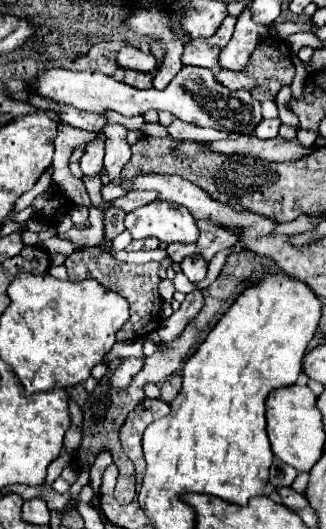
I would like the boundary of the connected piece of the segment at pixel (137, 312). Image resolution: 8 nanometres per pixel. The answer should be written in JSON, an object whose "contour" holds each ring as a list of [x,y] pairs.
{"contour":[[[99,246],[95,248],[81,248],[75,250],[67,260],[65,260],[65,268],[69,274],[71,282],[81,282],[87,278],[97,280],[99,284],[107,286],[109,290],[115,290],[117,294],[123,294],[123,298],[129,302],[131,308],[131,318],[127,320],[127,324],[121,328],[119,334],[119,342],[131,340],[131,338],[143,338],[151,332],[155,332],[161,324],[161,316],[159,316],[159,308],[161,308],[161,296],[159,296],[159,262],[147,262],[147,264],[125,264],[125,262],[117,262],[113,260],[109,254],[105,254]]]}

